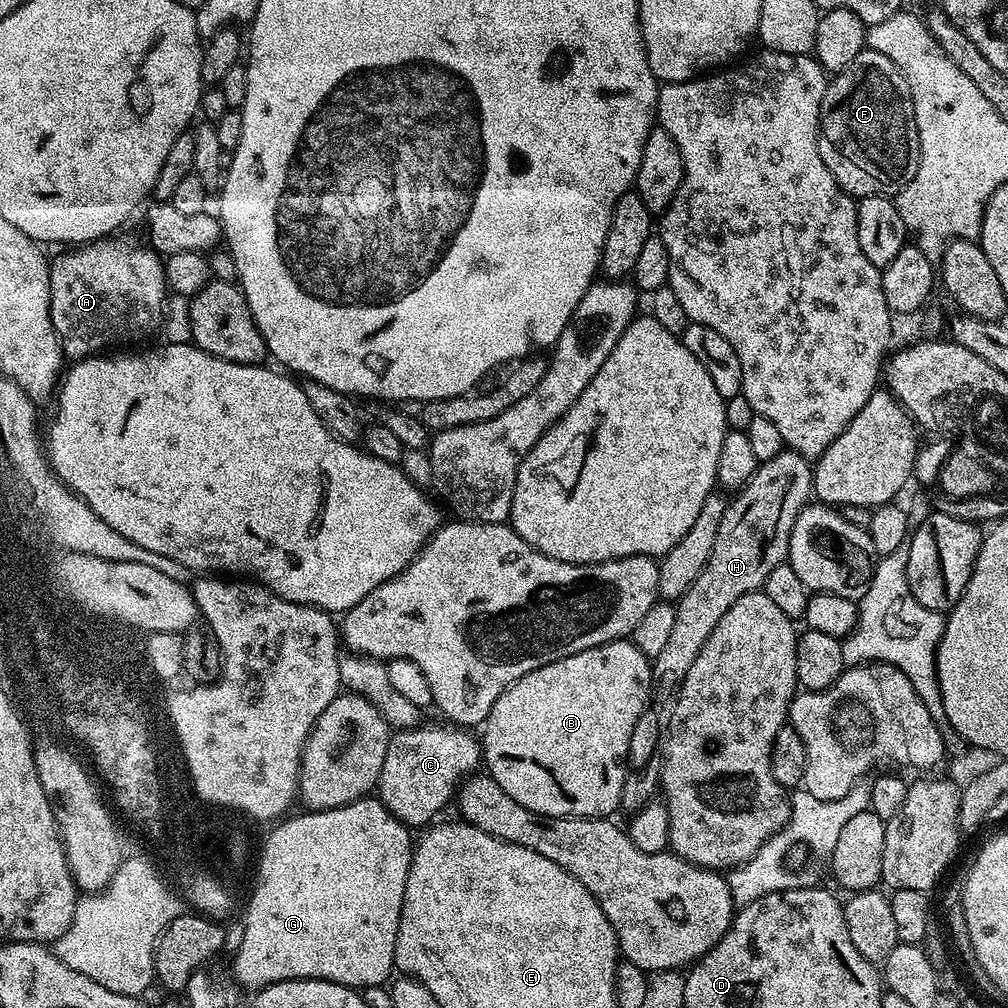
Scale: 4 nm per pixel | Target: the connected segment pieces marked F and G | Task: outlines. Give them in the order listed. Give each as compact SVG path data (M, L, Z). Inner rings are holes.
M865 47L829 79L820 103L818 150L830 174L853 198L891 197L914 178L920 143L910 86L886 54Z
M361 798L341 808L308 810L305 816L292 816L281 819L276 828L264 840L264 849L260 852L260 865L256 868L256 885L252 888L252 897L248 900L248 909L242 916L245 933L241 946L232 956L232 972L236 975L235 983L241 989L259 990L267 984L283 980L332 980L335 984L345 984L348 988L363 990L375 984L384 984L387 976L394 972L396 959L394 946L398 938L398 926L402 914L402 902L406 894L406 878L410 874L414 836L407 824L401 822L386 806L376 798Z

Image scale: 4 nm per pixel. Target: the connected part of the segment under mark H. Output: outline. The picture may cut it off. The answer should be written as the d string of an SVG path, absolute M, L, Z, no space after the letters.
M785 450L779 452L774 458L763 461L757 467L756 473L744 483L743 488L733 495L736 497L731 497L727 510L722 514L722 526L718 526L718 538L714 538L714 550L710 550L710 558L702 574L698 574L698 578L694 578L694 586L690 586L690 590L686 590L686 594L682 594L679 600L675 601L674 634L670 634L670 642L666 642L662 654L654 657L652 664L654 704L660 707L656 712L656 720L660 726L667 726L670 722L682 682L690 666L694 664L694 658L698 658L702 646L706 646L706 638L710 638L714 626L718 626L722 614L726 614L726 610L730 610L730 606L734 606L738 598L763 589L766 574L770 574L774 566L787 561L790 534L794 530L794 522L800 511L804 509L804 505L810 500L809 489L812 487L813 471L809 457L799 456L797 452Z

